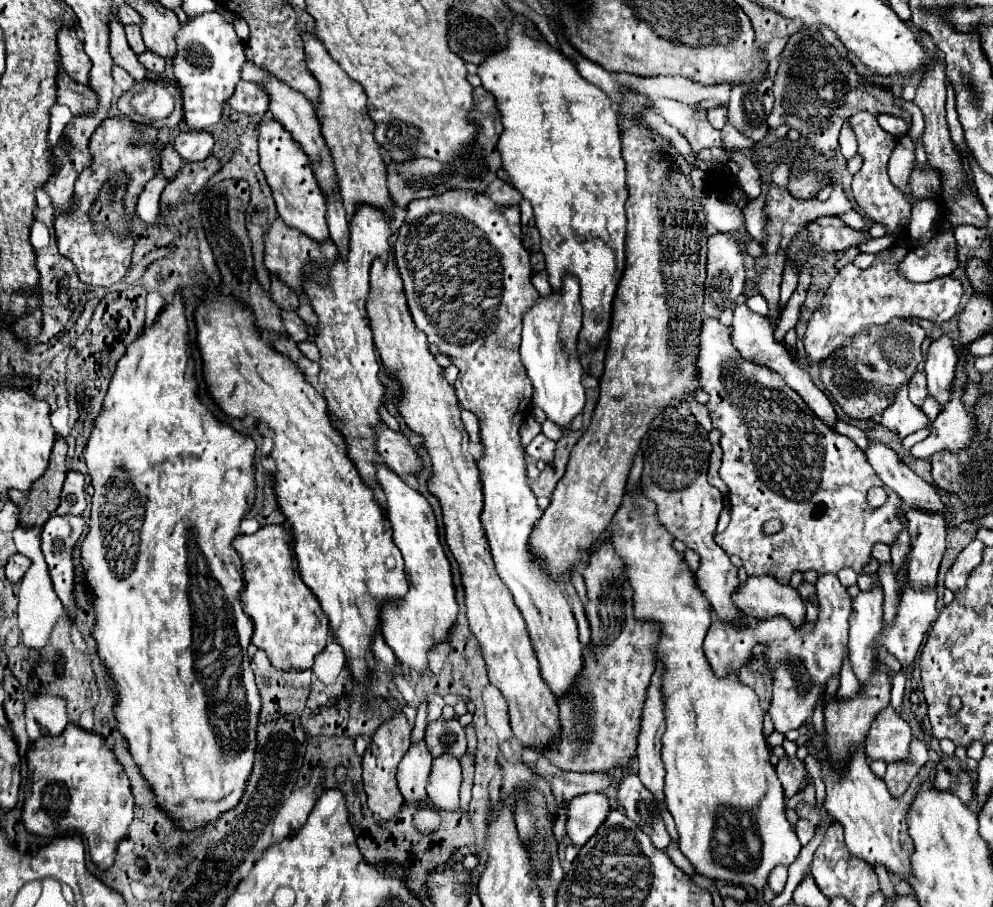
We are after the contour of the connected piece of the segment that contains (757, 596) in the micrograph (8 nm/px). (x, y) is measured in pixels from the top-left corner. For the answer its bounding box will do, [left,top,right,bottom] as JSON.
[732,576,806,626]

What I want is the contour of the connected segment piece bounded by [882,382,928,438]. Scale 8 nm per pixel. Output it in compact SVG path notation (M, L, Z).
M908 382L898 388L898 394L894 396L892 404L882 412L882 424L886 428L896 430L902 438L922 430L928 424L928 416L908 398Z

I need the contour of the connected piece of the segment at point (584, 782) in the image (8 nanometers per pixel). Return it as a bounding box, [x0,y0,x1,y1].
[534,756,610,844]

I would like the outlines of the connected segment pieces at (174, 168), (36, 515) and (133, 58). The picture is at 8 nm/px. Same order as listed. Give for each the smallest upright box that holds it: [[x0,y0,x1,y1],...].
[[160,144,182,180],[8,436,66,528],[110,20,148,82]]

